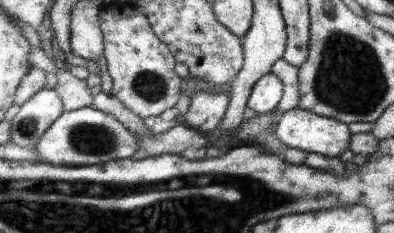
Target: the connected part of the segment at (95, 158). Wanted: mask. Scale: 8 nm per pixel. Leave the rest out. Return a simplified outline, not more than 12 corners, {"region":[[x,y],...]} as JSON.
{"region":[[89,106],[63,111],[32,162],[131,159],[135,135]]}

